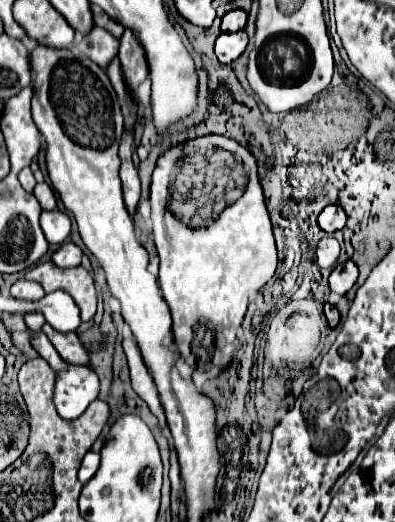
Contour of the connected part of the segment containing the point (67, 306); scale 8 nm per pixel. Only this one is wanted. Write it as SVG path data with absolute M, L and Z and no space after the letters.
M68 293L46 295L46 323L56 331L76 331L80 327L80 309Z

